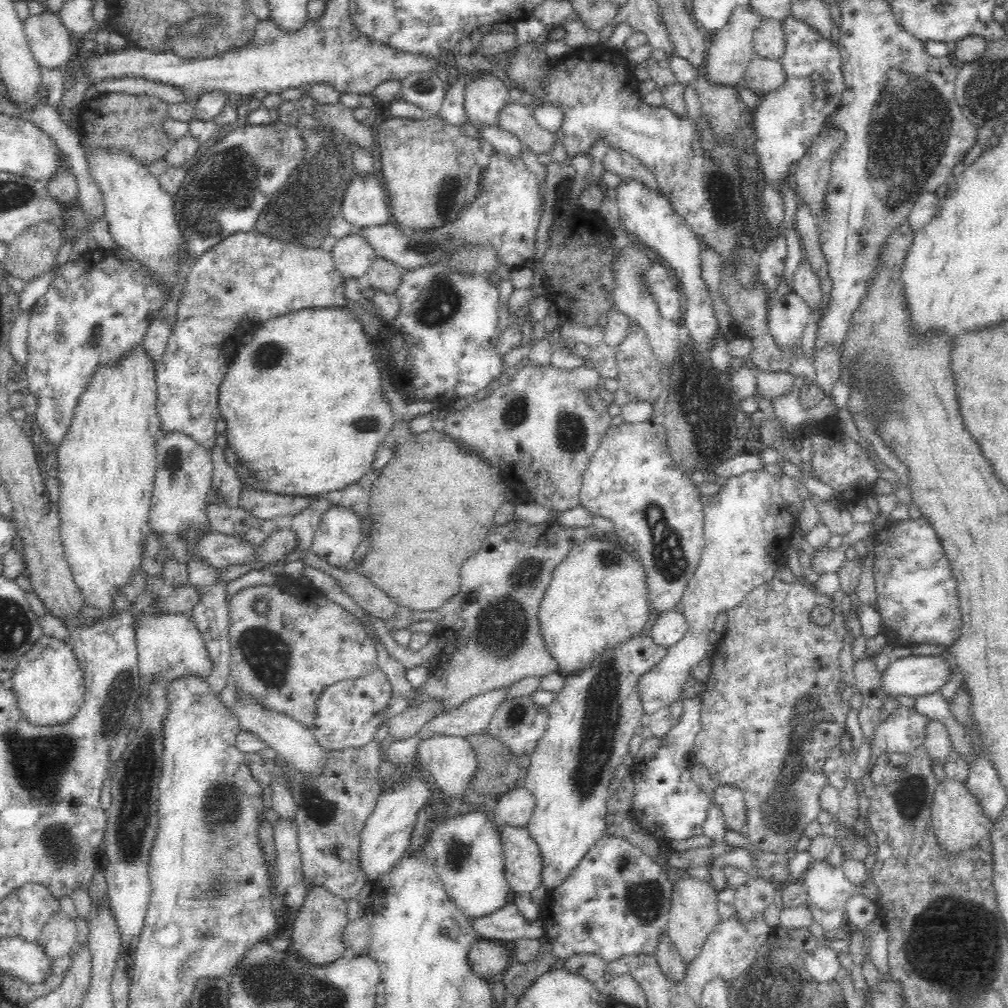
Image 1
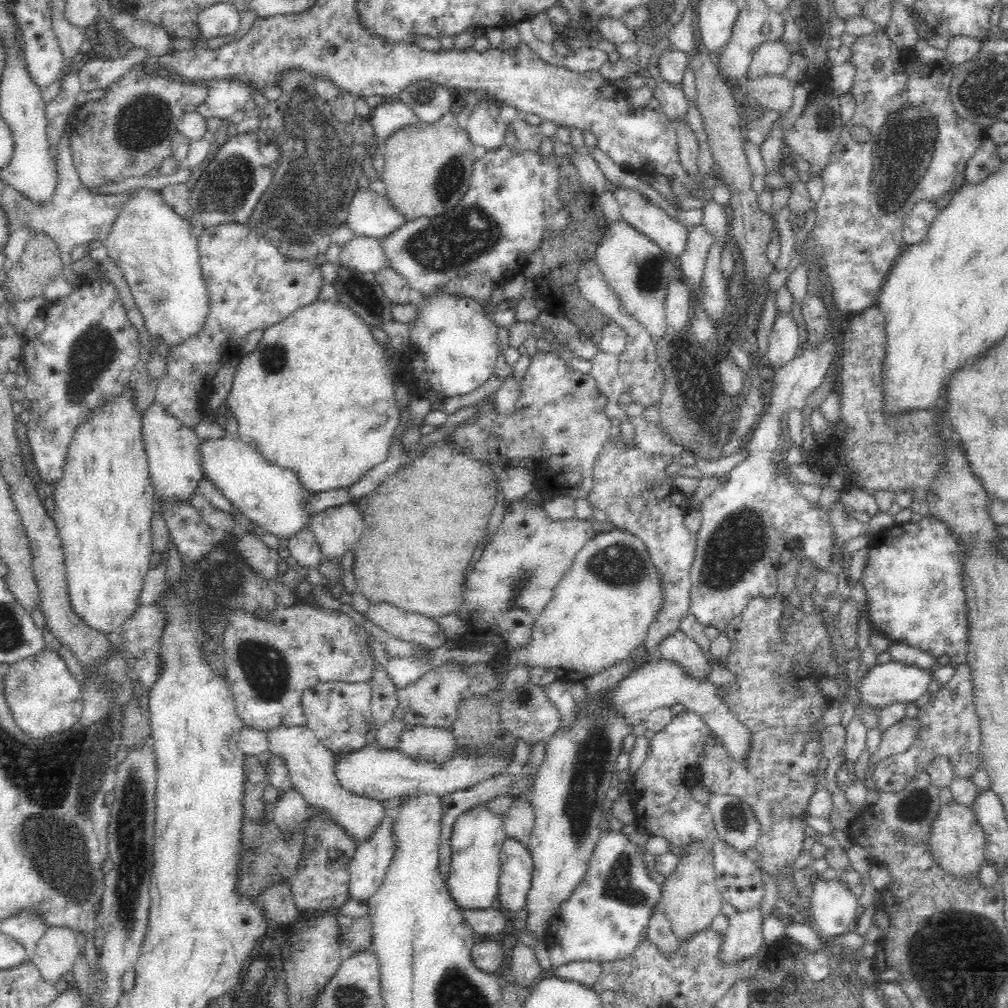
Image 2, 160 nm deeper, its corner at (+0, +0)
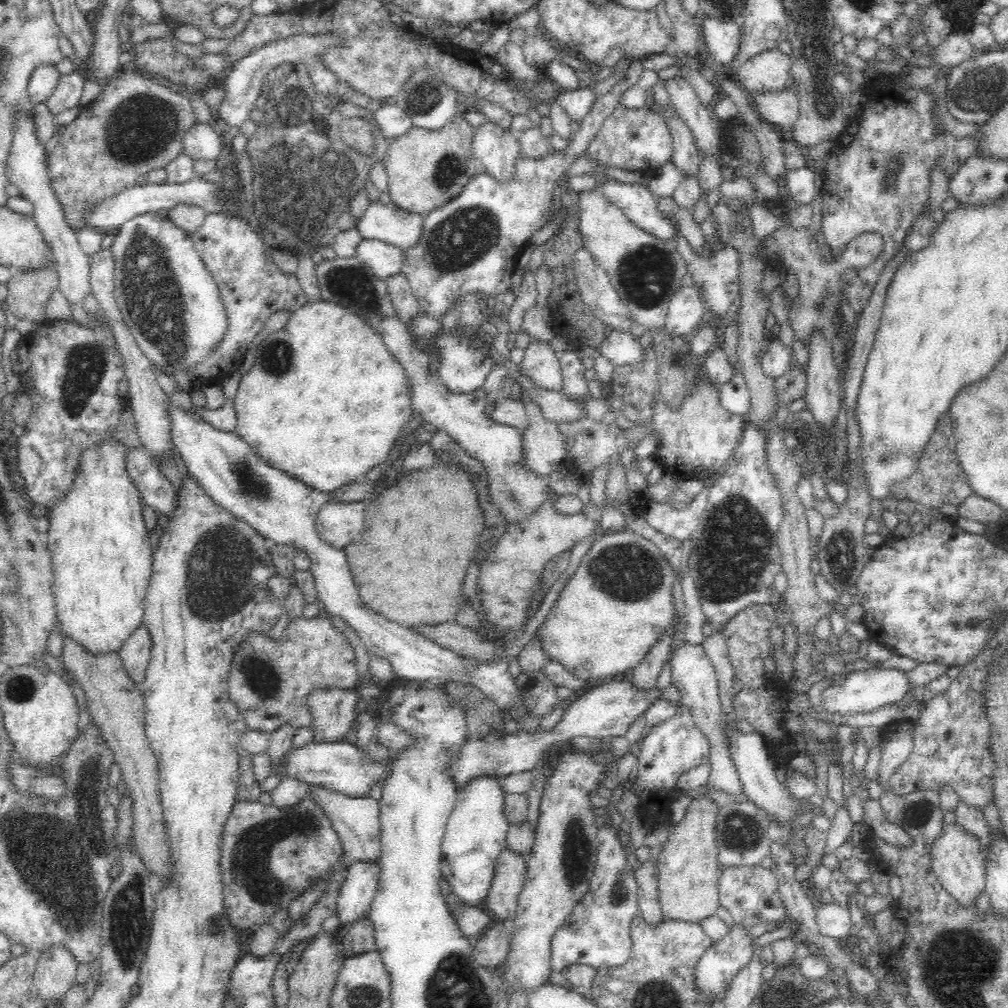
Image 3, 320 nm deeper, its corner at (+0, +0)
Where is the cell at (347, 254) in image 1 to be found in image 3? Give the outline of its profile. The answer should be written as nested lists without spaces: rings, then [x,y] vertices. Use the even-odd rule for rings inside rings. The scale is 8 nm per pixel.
[[[375,238],[362,239],[356,245],[353,256],[381,279],[400,273],[403,257],[400,247]]]

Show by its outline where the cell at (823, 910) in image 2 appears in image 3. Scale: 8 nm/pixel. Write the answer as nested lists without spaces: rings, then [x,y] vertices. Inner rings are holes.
[[[820,902],[816,905],[816,923],[820,933],[826,937],[841,940],[851,933],[854,927],[848,905],[835,902]]]

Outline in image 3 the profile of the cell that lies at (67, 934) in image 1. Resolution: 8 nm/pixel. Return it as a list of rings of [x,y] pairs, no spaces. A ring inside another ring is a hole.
[[[62,943],[46,947],[37,953],[34,983],[37,994],[46,999],[60,999],[67,993],[76,978],[77,966],[74,953]]]

